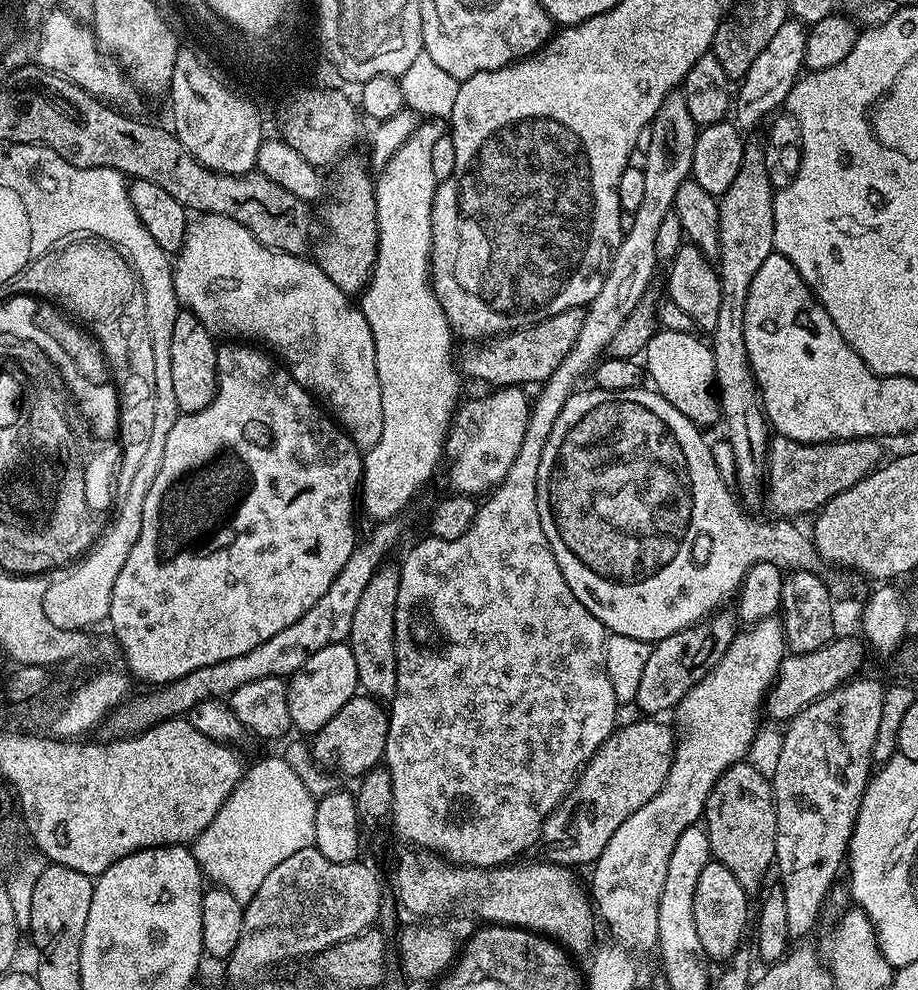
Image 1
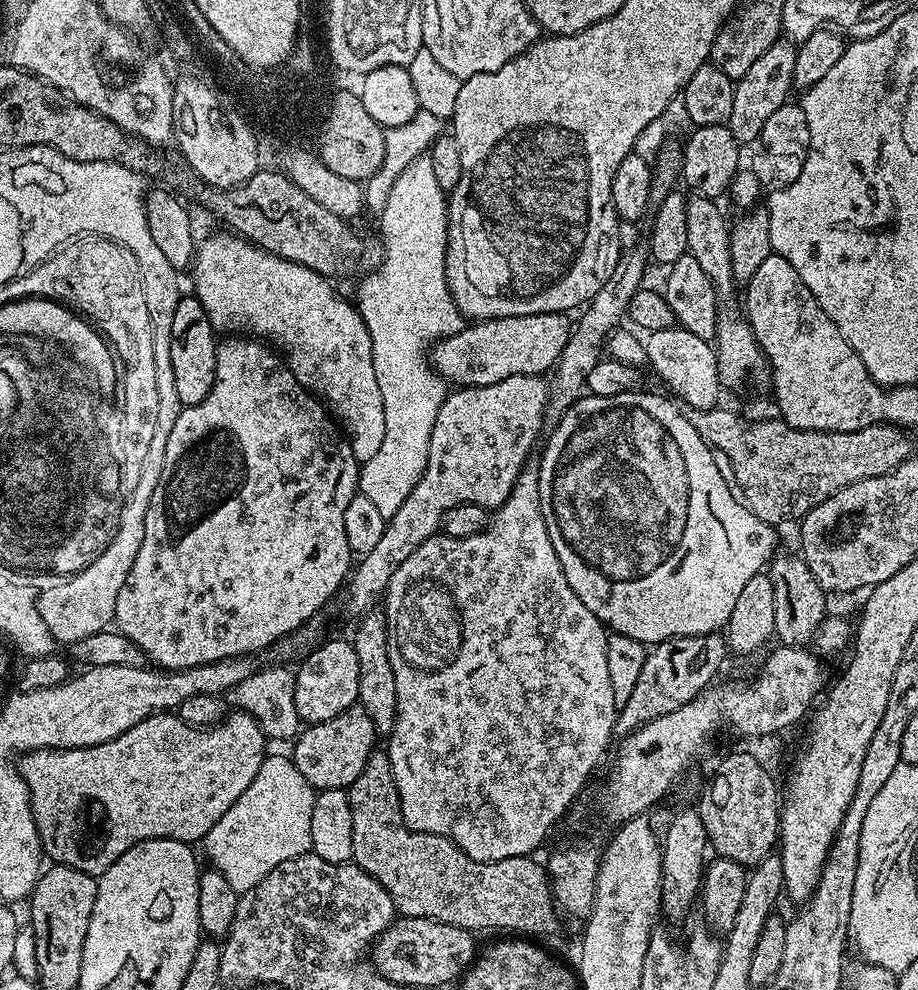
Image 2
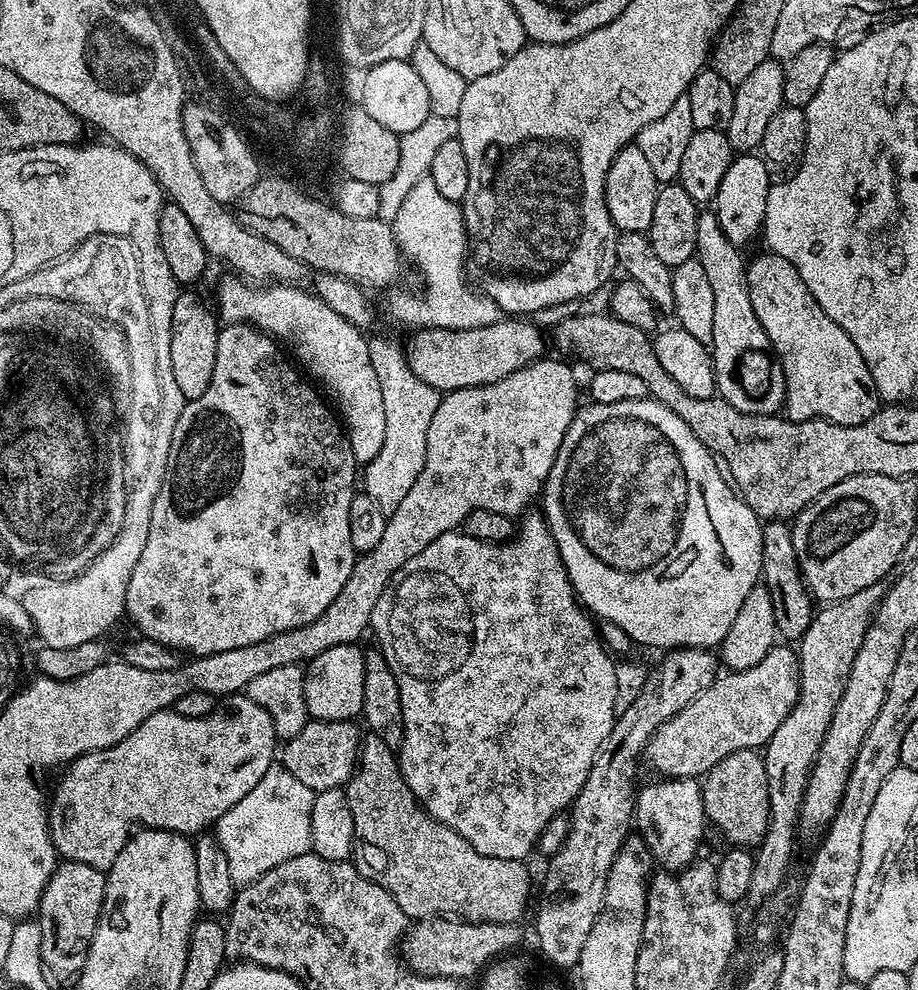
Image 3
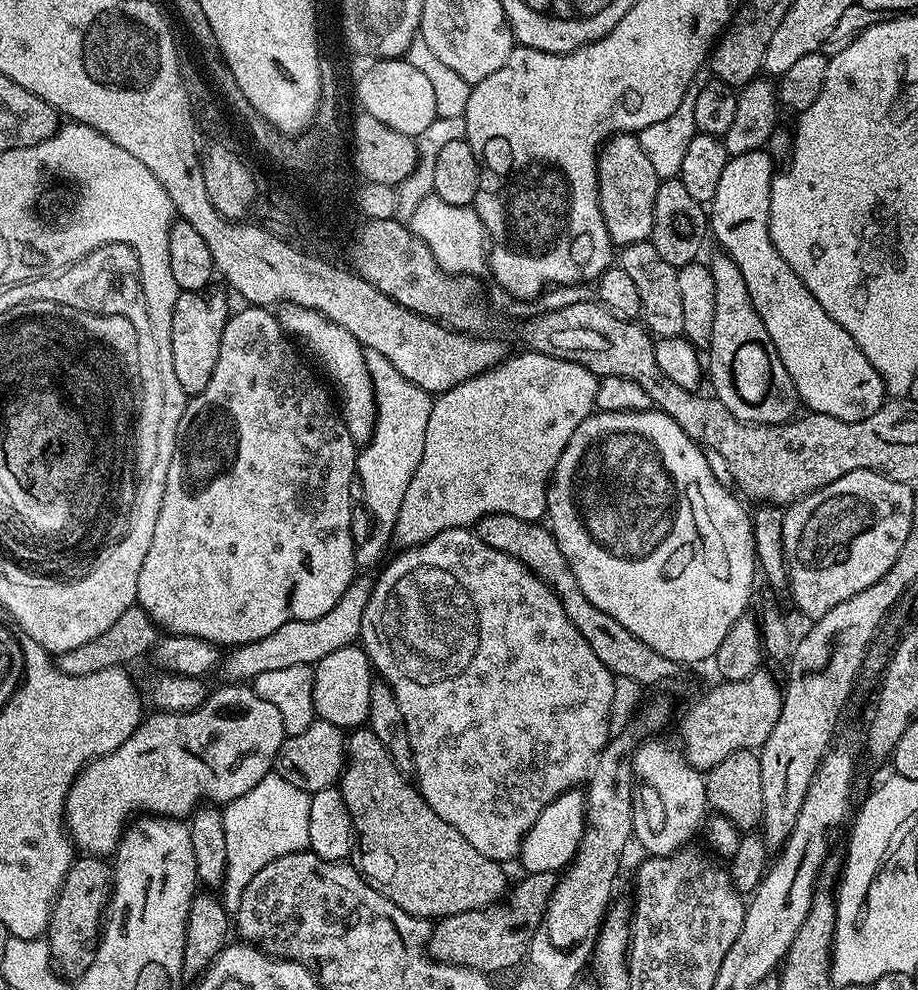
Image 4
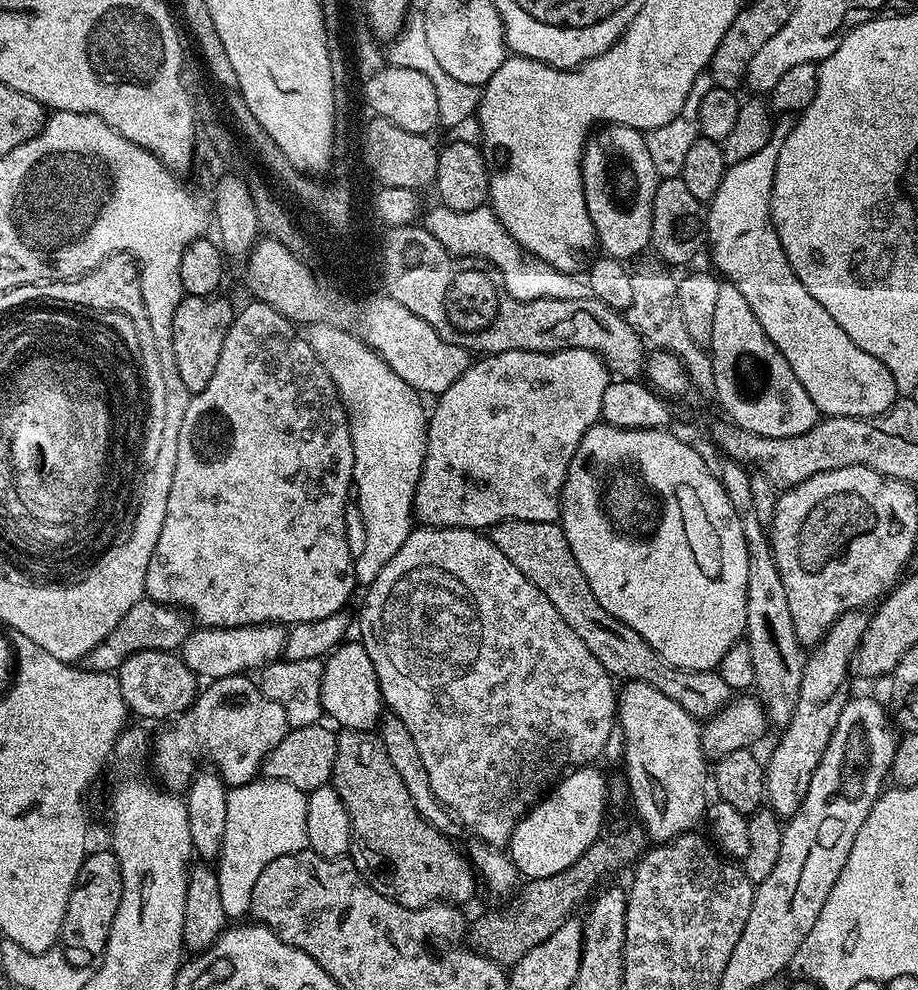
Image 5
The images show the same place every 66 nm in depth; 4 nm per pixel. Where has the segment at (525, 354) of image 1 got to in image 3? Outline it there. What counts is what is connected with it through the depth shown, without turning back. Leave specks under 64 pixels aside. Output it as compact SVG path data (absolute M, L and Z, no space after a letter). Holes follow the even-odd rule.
M498 318L490 326L478 326L477 328L422 328L411 333L412 345L407 345L406 355L408 357L408 365L414 370L414 374L418 378L422 378L422 382L429 384L431 388L435 388L437 392L441 394L447 394L450 392L457 392L463 388L473 388L474 386L482 386L483 384L489 384L490 382L498 382L502 378L506 378L510 374L514 374L518 370L522 370L526 366L530 366L534 361L541 359L545 355L544 352L544 340L546 344L546 336L543 336L541 325L533 322L528 318Z

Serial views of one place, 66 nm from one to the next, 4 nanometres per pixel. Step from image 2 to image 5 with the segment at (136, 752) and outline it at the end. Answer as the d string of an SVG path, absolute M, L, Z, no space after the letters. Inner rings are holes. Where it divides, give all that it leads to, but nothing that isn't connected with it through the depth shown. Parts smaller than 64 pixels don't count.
M248 674L227 676L205 683L199 689L196 701L179 716L169 719L161 728L164 729L157 736L151 737L150 760L156 763L156 772L164 779L163 787L177 794L183 793L192 783L192 778L198 771L196 763L199 760L209 760L212 763L209 765L220 773L225 785L237 788L249 784L261 775L263 762L270 750L274 750L274 746L278 746L278 742L282 742L282 738L286 738L290 730L286 722L286 710L282 710L278 702L266 698L259 683Z

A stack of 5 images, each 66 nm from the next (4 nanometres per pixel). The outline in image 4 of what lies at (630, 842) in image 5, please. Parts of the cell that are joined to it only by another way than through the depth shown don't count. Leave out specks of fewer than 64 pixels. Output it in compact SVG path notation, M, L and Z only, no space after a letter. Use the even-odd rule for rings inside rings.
M533 872L523 878L525 880L511 885L503 902L497 902L490 908L437 919L428 939L427 949L432 959L442 964L473 968L485 974L504 972L512 967L515 969L527 957L530 942L543 925L558 876L555 872Z

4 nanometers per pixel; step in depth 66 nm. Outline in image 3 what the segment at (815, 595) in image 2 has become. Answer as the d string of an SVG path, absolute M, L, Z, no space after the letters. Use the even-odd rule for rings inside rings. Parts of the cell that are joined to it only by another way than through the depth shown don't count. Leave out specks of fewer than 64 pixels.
M781 520L767 521L763 526L761 579L769 590L774 606L777 633L794 642L804 635L814 615L814 598L805 586L804 578L797 565L791 527Z

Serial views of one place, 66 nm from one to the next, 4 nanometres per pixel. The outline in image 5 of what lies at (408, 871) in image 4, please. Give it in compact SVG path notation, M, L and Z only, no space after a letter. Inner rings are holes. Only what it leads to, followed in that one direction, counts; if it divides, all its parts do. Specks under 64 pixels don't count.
M346 728L336 732L336 753L330 783L334 790L338 790L338 798L342 798L346 814L350 814L350 858L364 876L364 881L374 890L378 890L378 894L407 908L425 908L427 904L441 902L464 906L464 903L475 894L478 877L471 860L461 849L459 852L452 845L451 835L430 826L430 822L426 822L422 814L414 810L414 802L406 791L402 778L398 778L398 770L394 770L390 757L386 755L386 746L382 746L375 731L363 732Z

